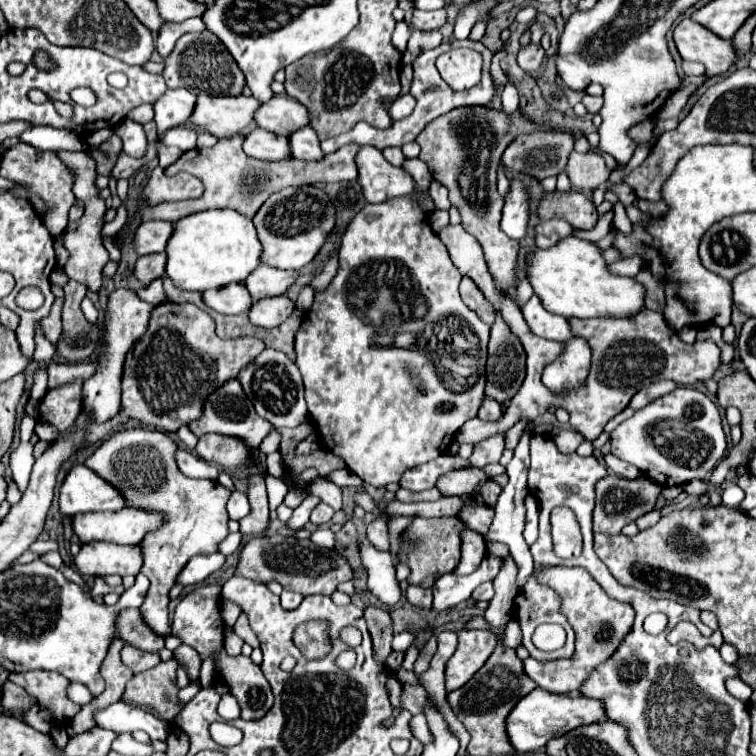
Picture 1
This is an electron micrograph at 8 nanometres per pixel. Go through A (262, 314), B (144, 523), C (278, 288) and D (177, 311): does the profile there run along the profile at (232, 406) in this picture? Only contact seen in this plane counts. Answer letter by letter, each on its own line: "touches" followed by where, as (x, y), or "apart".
A: apart
B: apart
C: apart
D: touches (206, 397)

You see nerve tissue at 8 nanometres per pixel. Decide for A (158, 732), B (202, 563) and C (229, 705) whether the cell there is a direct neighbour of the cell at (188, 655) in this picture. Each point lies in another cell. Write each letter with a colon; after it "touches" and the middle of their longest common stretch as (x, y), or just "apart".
A: apart
B: apart
C: apart

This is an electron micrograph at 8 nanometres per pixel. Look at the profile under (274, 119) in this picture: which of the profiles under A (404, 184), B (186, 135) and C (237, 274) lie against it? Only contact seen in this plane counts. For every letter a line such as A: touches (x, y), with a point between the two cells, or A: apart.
A: apart
B: apart
C: apart

